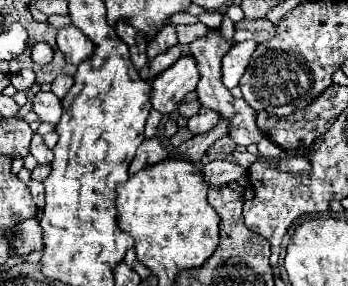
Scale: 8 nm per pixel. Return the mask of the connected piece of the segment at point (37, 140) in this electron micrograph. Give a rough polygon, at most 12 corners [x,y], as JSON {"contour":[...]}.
{"contour":[[33,135],[31,155],[37,163],[51,163],[53,151],[41,135]]}

